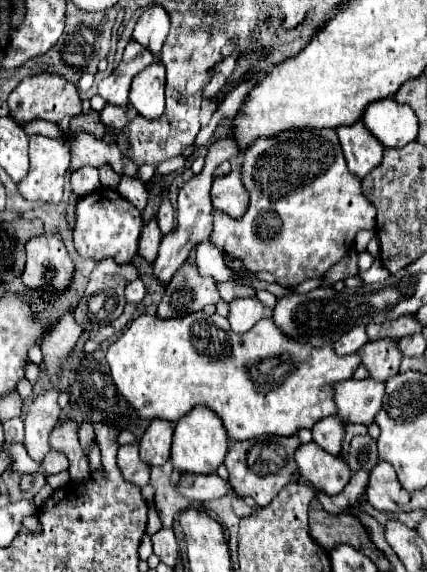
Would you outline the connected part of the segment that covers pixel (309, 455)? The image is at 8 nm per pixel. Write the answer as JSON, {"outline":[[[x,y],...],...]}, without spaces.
{"outline":[[[307,443],[297,449],[297,465],[305,479],[327,495],[337,495],[351,479],[351,469],[343,459],[325,453],[317,443]]]}

